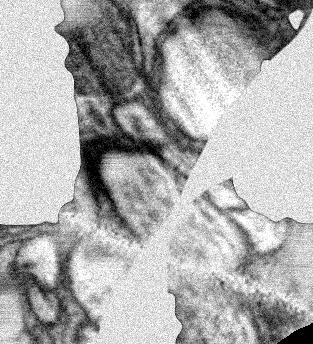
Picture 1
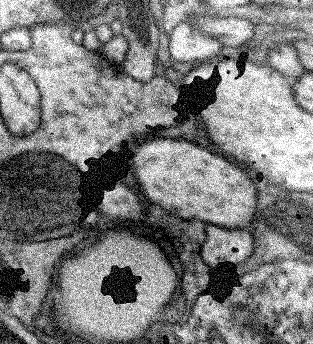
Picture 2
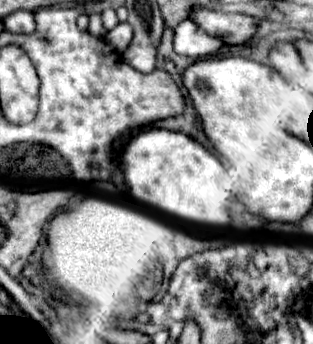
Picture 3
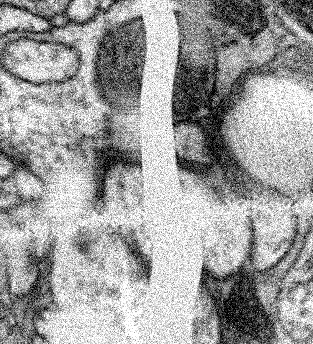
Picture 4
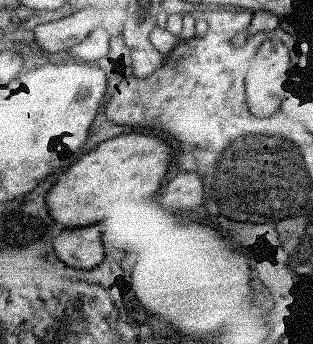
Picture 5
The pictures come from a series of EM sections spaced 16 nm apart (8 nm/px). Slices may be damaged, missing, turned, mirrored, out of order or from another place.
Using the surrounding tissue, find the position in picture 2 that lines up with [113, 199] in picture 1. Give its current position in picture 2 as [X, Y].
[170, 141]

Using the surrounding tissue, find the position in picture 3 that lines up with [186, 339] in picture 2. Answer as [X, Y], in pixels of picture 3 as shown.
[160, 318]

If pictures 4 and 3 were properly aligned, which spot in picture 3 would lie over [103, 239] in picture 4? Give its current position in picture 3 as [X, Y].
[203, 110]

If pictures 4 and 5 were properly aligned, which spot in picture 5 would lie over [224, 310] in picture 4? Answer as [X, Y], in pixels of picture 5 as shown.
[13, 207]

